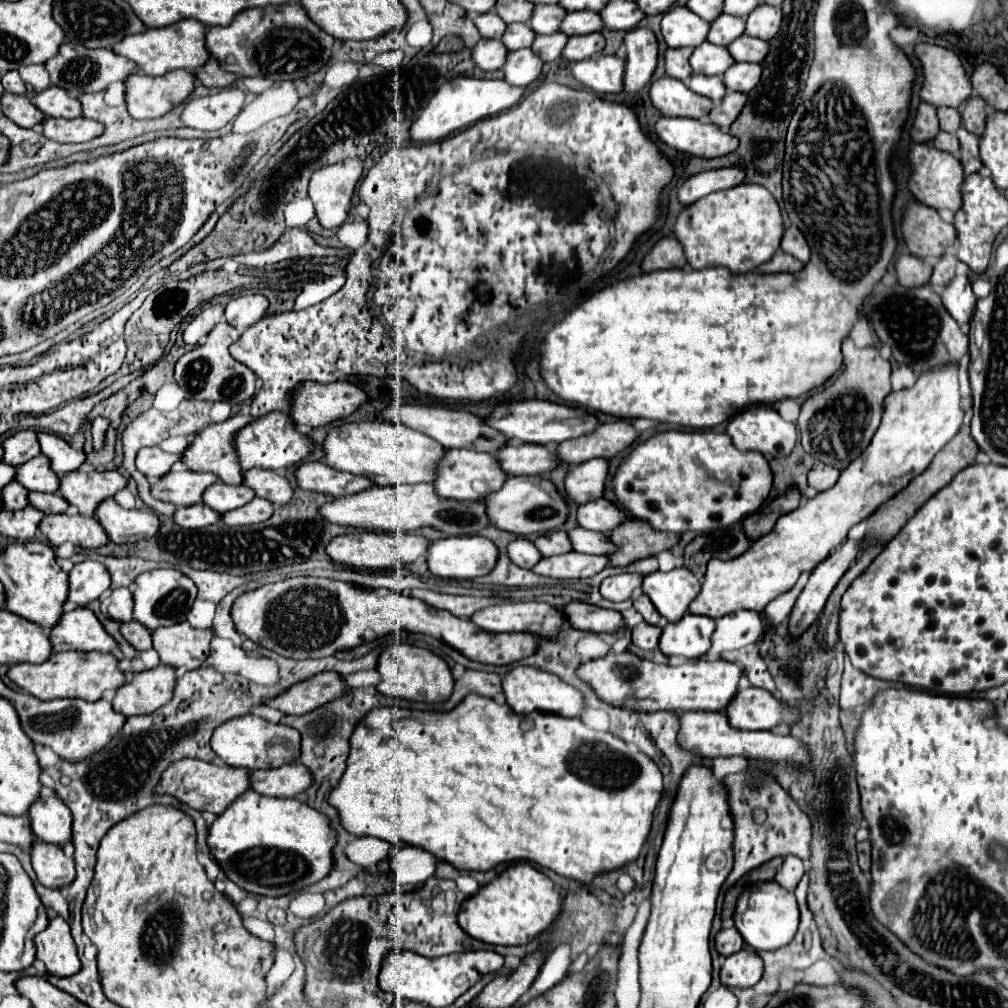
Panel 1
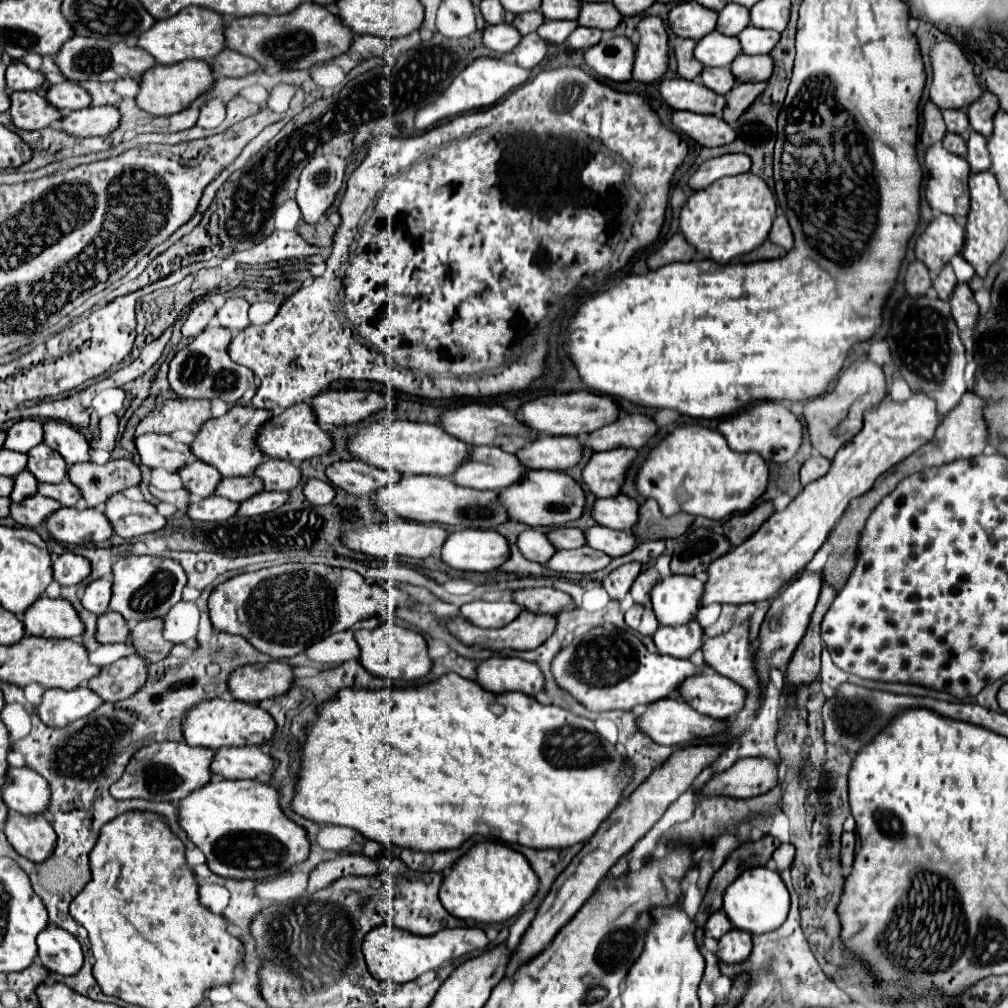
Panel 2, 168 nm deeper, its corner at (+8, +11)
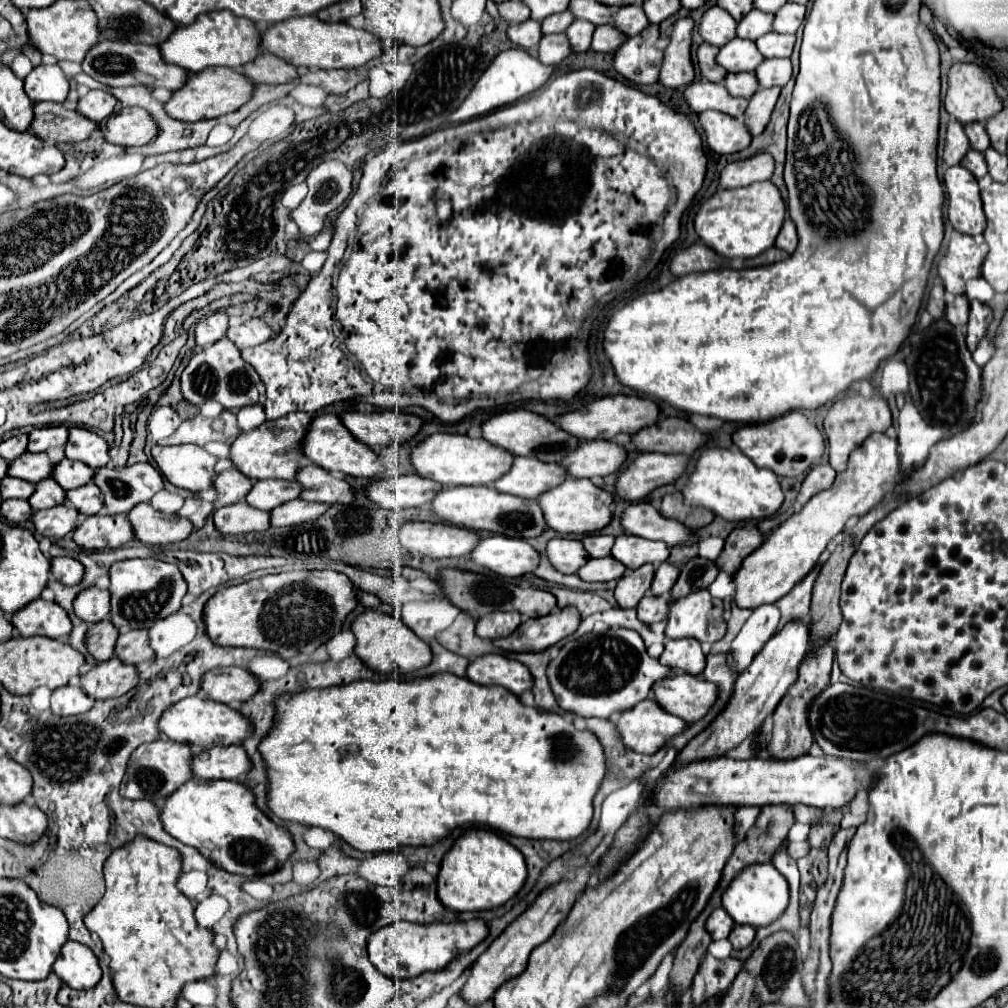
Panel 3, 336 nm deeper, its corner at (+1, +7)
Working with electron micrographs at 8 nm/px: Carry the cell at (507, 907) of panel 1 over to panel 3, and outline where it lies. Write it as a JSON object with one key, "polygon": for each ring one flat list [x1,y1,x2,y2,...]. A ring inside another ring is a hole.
{"polygon":[[469,829,461,833,453,847,443,855,439,865,437,897,439,901,455,911,483,911,493,909,509,901,523,887,527,867,523,855,501,835,489,829]]}

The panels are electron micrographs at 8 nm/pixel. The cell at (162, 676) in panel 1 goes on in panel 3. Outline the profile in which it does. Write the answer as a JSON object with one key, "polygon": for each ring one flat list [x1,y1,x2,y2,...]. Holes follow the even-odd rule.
{"polygon":[[115,657,81,673,81,689,91,699,113,699,125,695,139,681,137,669]]}

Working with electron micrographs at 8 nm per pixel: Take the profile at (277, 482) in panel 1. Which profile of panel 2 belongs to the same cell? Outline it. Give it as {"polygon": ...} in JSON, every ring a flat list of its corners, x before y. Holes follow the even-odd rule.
{"polygon":[[264,459,256,467,254,475,264,481,266,491,290,491,302,479,300,469,290,461,282,461,282,459]]}

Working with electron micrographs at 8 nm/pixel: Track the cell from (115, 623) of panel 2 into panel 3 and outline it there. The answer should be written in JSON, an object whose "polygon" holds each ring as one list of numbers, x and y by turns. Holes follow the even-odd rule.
{"polygon":[[103,619,89,627,85,635,85,647,95,661,107,661,113,657,117,637,119,637,119,631,115,629,115,625,111,625,109,619]]}

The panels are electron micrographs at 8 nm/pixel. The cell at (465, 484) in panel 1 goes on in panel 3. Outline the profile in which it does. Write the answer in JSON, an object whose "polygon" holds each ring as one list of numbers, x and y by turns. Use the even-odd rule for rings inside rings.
{"polygon":[[515,457,507,475,495,481,495,489,525,499,537,499,539,493,553,489,569,479,569,473,555,463,543,463,529,457]]}

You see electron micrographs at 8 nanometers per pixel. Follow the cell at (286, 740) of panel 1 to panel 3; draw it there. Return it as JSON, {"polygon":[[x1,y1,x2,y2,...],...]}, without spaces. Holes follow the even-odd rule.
{"polygon":[[195,695,165,709,163,717,159,717,159,731,167,735,171,741,189,743,199,749,209,749,215,745,239,745,243,739,247,739,247,735,253,729,251,723,239,711,223,703,201,699,199,695]]}

